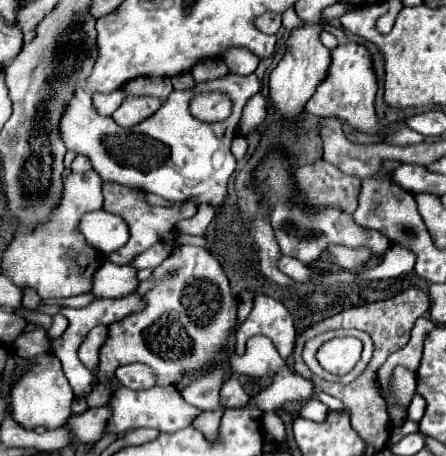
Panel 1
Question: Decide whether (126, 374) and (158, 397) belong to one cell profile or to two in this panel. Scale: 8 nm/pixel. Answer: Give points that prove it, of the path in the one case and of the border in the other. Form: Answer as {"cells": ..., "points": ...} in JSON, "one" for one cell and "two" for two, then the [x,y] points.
{"cells":"two","points":[[121,385],[126,386],[130,389],[138,390],[149,389],[155,387],[157,384]]}

